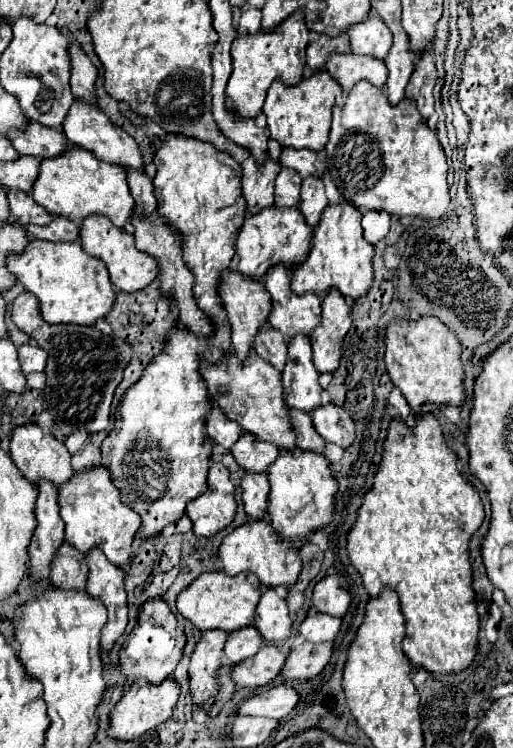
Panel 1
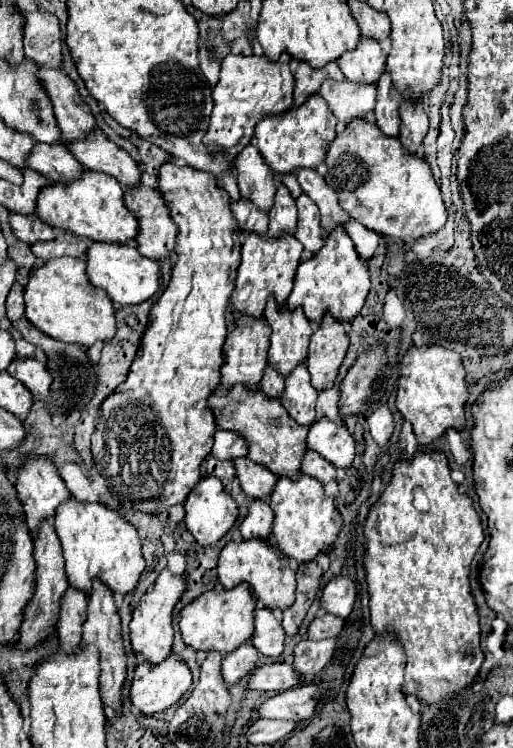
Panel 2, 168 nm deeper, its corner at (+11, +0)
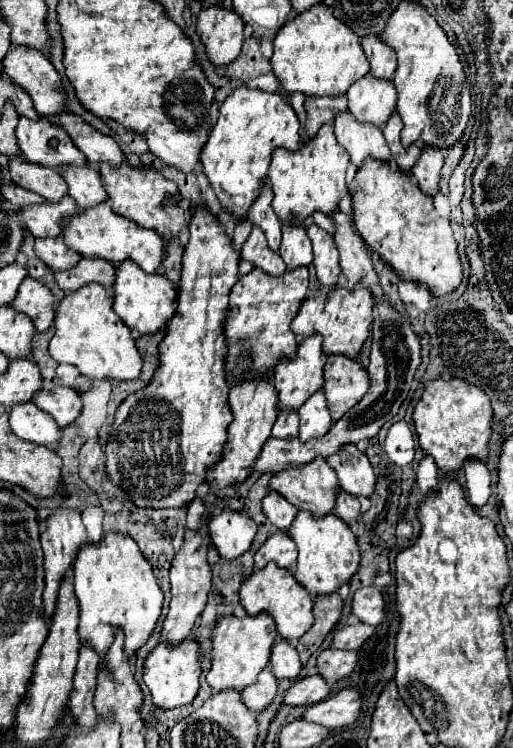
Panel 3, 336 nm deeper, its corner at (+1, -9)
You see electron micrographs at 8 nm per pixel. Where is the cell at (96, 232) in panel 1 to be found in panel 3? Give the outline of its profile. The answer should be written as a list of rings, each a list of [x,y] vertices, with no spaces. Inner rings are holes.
[[[124,261],[122,265],[116,267],[116,279],[112,289],[114,289],[114,311],[118,313],[118,317],[122,317],[122,321],[128,327],[138,329],[140,335],[144,333],[150,335],[164,329],[166,321],[176,311],[176,285],[164,275],[142,273],[142,269],[134,265],[134,261]]]

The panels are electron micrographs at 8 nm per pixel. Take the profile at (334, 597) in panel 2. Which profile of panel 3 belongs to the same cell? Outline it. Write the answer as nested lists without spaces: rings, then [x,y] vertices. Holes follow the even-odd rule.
[[[374,585],[360,587],[352,597],[352,615],[366,625],[378,625],[384,619],[382,591]]]

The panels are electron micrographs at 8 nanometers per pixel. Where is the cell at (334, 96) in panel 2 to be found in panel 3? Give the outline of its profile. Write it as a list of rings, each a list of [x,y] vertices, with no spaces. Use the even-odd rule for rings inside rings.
[[[350,111],[338,113],[338,117],[334,117],[334,133],[356,167],[360,167],[368,155],[380,161],[392,159],[390,149],[386,149],[386,139],[382,137],[382,129],[374,125],[358,125],[358,121],[350,117]]]

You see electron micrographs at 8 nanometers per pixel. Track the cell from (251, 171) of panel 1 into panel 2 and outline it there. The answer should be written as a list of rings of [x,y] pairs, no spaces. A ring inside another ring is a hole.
[[[238,200],[236,204],[232,204],[232,214],[242,232],[254,232],[258,236],[266,236],[268,214],[256,212],[256,208],[252,208],[252,204],[248,204],[246,200]]]

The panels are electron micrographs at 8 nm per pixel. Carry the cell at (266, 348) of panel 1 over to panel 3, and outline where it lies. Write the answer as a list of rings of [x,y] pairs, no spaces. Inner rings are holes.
[[[280,409],[278,411],[278,417],[276,417],[276,423],[272,427],[272,437],[276,439],[292,439],[292,437],[298,437],[298,413],[294,411],[284,411]]]

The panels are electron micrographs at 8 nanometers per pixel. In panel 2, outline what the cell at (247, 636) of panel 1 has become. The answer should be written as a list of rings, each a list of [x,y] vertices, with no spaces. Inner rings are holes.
[[[248,642],[244,648],[236,648],[236,652],[230,652],[222,660],[222,676],[228,684],[236,684],[242,678],[246,678],[258,662],[258,652],[256,648]]]

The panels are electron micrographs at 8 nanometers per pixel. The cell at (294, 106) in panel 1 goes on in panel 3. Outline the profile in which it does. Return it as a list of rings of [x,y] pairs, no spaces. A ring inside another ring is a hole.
[[[322,125],[318,137],[302,143],[296,151],[288,149],[274,149],[272,163],[268,171],[268,179],[274,191],[272,209],[276,215],[286,221],[290,215],[296,215],[300,223],[314,211],[322,211],[330,215],[338,209],[338,197],[342,191],[346,191],[346,165],[348,165],[348,153],[338,145],[332,125]]]

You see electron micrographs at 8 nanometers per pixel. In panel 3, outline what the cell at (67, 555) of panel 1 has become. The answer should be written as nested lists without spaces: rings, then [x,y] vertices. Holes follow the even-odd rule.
[[[80,645],[78,665],[74,673],[74,687],[70,693],[70,711],[74,717],[78,717],[80,725],[94,725],[96,711],[92,705],[94,689],[96,689],[96,673],[98,673],[100,657],[90,649],[90,645]]]

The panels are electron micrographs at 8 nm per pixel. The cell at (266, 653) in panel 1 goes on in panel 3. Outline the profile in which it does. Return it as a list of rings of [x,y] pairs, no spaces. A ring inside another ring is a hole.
[[[310,675],[292,683],[292,687],[284,695],[286,705],[312,705],[326,699],[330,693],[330,685],[326,685],[320,675]]]

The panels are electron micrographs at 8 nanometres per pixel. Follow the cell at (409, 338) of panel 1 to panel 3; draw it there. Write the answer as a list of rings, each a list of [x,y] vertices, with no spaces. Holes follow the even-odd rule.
[[[436,379],[428,381],[420,401],[414,407],[414,427],[418,433],[418,443],[434,457],[440,473],[450,473],[462,467],[464,459],[486,459],[488,457],[488,439],[490,439],[490,399],[482,389],[470,385],[462,379]]]

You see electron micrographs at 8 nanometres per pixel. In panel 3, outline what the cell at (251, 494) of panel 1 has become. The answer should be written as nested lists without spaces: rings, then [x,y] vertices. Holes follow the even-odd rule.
[[[276,529],[274,533],[268,535],[268,539],[256,551],[254,565],[256,565],[256,569],[262,569],[262,567],[266,567],[268,561],[276,561],[278,567],[294,569],[296,555],[298,555],[298,549],[296,549],[294,541],[288,537],[288,533],[282,533],[280,529]]]

